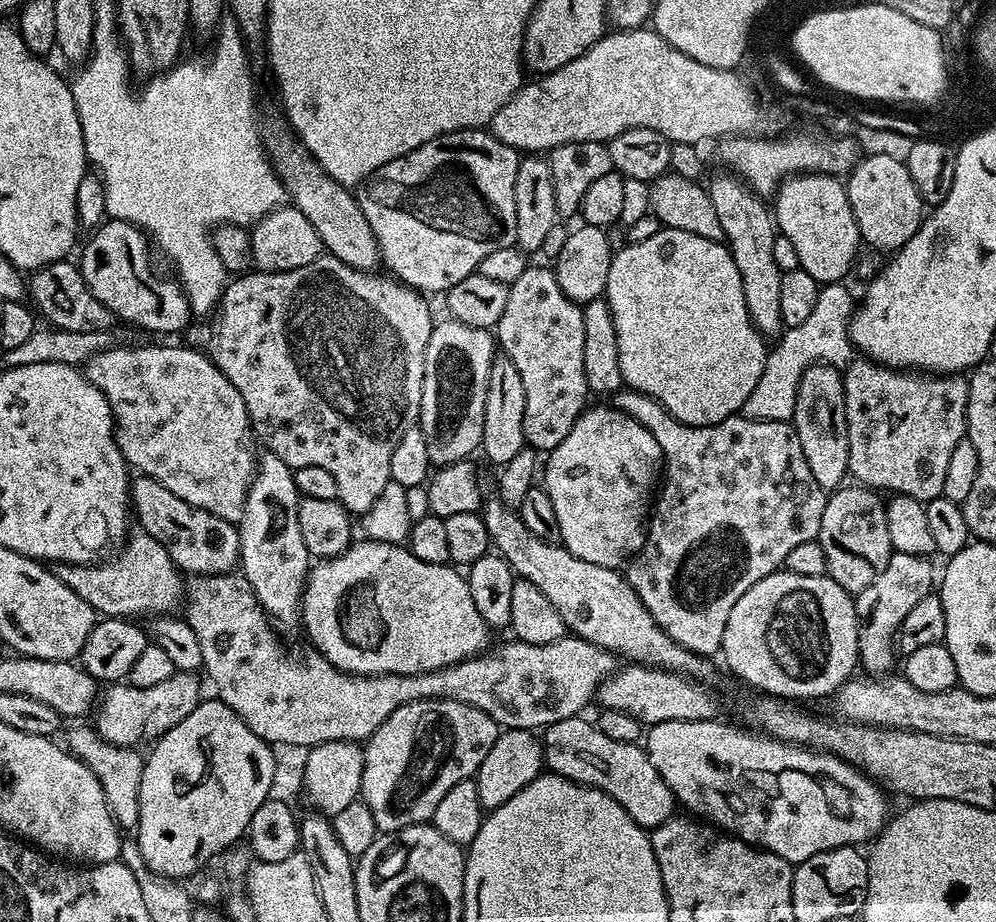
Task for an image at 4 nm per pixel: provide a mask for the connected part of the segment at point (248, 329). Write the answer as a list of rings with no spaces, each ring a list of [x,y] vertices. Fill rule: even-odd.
[[[322,254],[306,266],[298,266],[285,272],[249,270],[225,283],[224,294],[220,297],[220,303],[214,312],[216,321],[209,326],[208,341],[202,345],[208,359],[215,362],[222,374],[226,374],[234,390],[242,394],[242,402],[246,402],[248,419],[252,422],[255,439],[259,443],[261,440],[267,451],[282,458],[282,462],[286,462],[288,468],[295,470],[302,466],[322,466],[322,470],[330,470],[330,474],[334,474],[334,482],[338,482],[338,499],[350,514],[365,514],[371,510],[388,481],[392,479],[390,458],[394,458],[394,450],[398,442],[402,442],[402,434],[417,427],[422,406],[426,342],[430,342],[434,323],[432,312],[424,301],[427,299],[415,288],[409,288],[407,284],[387,275],[376,275],[375,271],[363,272],[354,266],[346,266],[346,262],[327,254]]]

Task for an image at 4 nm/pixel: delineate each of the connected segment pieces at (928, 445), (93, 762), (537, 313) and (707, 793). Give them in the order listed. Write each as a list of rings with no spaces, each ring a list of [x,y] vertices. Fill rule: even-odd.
[[[856,358],[843,369],[848,431],[848,471],[857,485],[883,490],[888,494],[909,496],[927,502],[943,496],[946,469],[954,446],[968,431],[968,381],[960,374],[917,374],[912,370],[886,368],[875,360]]]
[[[84,722],[77,728],[72,728],[68,732],[68,744],[66,743],[67,751],[72,755],[77,756],[88,769],[95,774],[98,782],[102,786],[102,790],[106,794],[106,802],[108,808],[112,811],[112,817],[115,818],[117,825],[124,830],[135,830],[140,821],[140,787],[142,786],[142,770],[144,769],[144,756],[141,755],[135,747],[123,748],[117,744],[106,742],[96,732],[95,727],[84,725]]]
[[[530,266],[522,270],[518,282],[508,285],[506,310],[502,310],[502,318],[498,318],[494,329],[499,351],[514,362],[514,370],[522,378],[525,445],[540,454],[553,452],[558,442],[574,430],[574,422],[578,422],[589,403],[586,370],[582,366],[582,341],[586,335],[582,331],[583,313],[577,301],[562,294],[562,286],[551,267]]]
[[[719,719],[658,722],[647,729],[646,751],[650,762],[676,795],[681,809],[689,808],[684,809],[689,813],[705,812],[717,829],[747,844],[755,844],[765,852],[778,854],[778,858],[786,858],[793,866],[814,858],[814,854],[822,854],[827,848],[864,846],[879,836],[890,811],[884,801],[885,789],[871,776],[828,752],[787,744],[756,730],[720,723]]]

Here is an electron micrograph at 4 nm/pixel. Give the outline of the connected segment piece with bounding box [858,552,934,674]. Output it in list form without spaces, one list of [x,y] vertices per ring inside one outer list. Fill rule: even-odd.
[[[893,552],[886,570],[879,572],[874,582],[870,582],[866,590],[859,592],[861,601],[869,600],[872,603],[872,613],[869,614],[868,620],[866,616],[860,629],[858,664],[861,669],[868,671],[865,673],[888,674],[893,671],[892,663],[897,656],[894,641],[897,639],[900,623],[904,621],[906,614],[910,614],[910,610],[914,610],[914,606],[918,606],[918,602],[922,602],[922,598],[926,598],[933,591],[932,562],[923,556]]]

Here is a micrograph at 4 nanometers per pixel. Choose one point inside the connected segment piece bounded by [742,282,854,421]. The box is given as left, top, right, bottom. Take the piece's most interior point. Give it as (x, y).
(823, 336)

